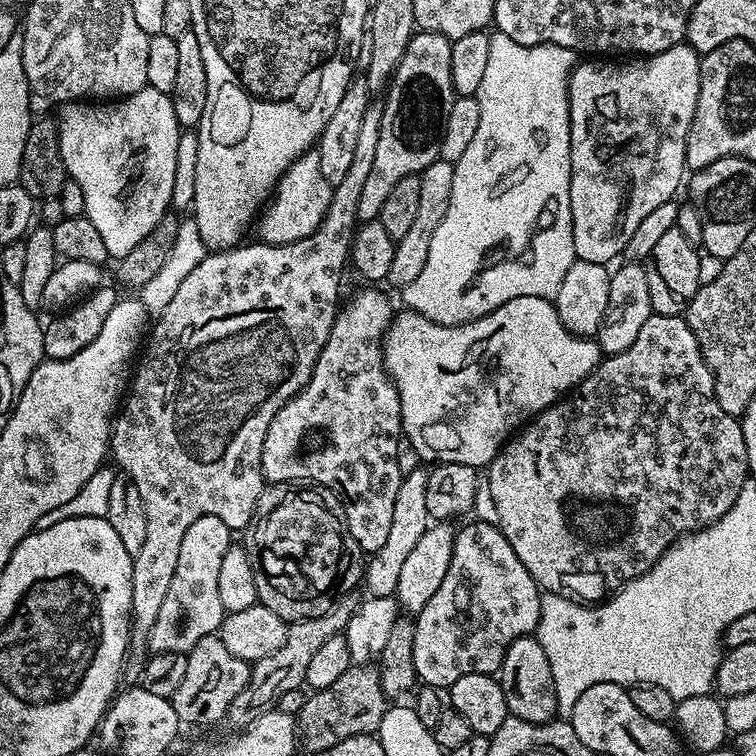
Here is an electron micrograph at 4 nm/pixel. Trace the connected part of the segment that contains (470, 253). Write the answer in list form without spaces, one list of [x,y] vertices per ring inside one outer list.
[[[498,30],[491,33],[488,65],[482,78],[482,86],[478,86],[475,95],[478,111],[480,111],[478,131],[474,133],[466,154],[462,154],[462,158],[454,161],[456,169],[454,170],[454,187],[450,190],[450,206],[446,206],[446,218],[438,222],[438,230],[434,230],[434,238],[430,238],[430,254],[426,254],[426,266],[422,266],[422,274],[418,274],[418,278],[414,278],[414,282],[410,282],[402,290],[405,309],[422,314],[439,324],[468,324],[472,320],[498,310],[498,306],[514,298],[537,296],[552,300],[558,294],[558,286],[562,286],[562,278],[566,278],[566,270],[570,270],[570,266],[577,260],[572,241],[572,211],[568,193],[572,177],[568,78],[577,63],[577,53],[566,46],[557,44],[522,46],[514,42],[514,38],[506,38],[506,34]]]

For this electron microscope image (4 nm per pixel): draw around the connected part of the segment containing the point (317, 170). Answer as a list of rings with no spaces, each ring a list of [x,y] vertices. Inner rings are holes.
[[[315,150],[303,152],[280,176],[274,195],[264,205],[258,216],[259,239],[265,244],[289,244],[306,238],[318,230],[328,212],[332,198],[333,184],[326,182],[322,166],[318,163]]]

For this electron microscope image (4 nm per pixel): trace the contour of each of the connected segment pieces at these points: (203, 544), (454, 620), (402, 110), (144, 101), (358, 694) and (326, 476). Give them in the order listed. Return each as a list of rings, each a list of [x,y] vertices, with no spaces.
[[[203,516],[186,530],[182,538],[182,547],[178,550],[178,566],[174,566],[174,578],[170,582],[170,590],[166,593],[166,602],[162,602],[162,611],[154,621],[154,630],[150,630],[148,639],[149,653],[159,654],[161,652],[187,652],[202,638],[219,633],[220,623],[226,615],[222,602],[218,595],[218,569],[222,566],[222,558],[226,550],[234,543],[234,532],[222,522],[222,518]]]
[[[481,520],[471,523],[457,531],[454,554],[450,558],[446,578],[442,578],[442,586],[434,590],[434,598],[430,598],[430,602],[426,602],[422,611],[414,616],[414,670],[430,688],[447,690],[462,678],[462,674],[499,673],[510,642],[533,635],[540,621],[542,589],[530,570],[522,566],[518,554],[514,554],[514,546],[506,542],[497,525]]]
[[[420,30],[410,38],[410,46],[406,46],[406,54],[396,67],[382,100],[384,113],[382,130],[378,130],[378,151],[358,201],[358,221],[377,219],[390,190],[402,178],[419,176],[426,166],[440,159],[450,106],[454,106],[457,97],[450,78],[451,54],[452,41],[441,32]]]
[[[146,86],[134,94],[113,99],[111,102],[61,104],[58,108],[59,112],[60,116],[58,115],[56,125],[58,126],[58,142],[62,150],[62,162],[64,163],[64,169],[68,171],[68,179],[78,182],[78,187],[82,190],[82,198],[86,198],[84,215],[88,217],[90,222],[94,222],[94,227],[98,229],[98,234],[102,237],[102,242],[106,246],[109,257],[119,258],[130,254],[130,250],[134,250],[134,246],[138,246],[138,242],[142,242],[142,238],[146,238],[146,234],[150,234],[150,230],[154,230],[154,226],[158,226],[158,222],[169,211],[172,202],[174,161],[178,159],[178,138],[182,129],[178,118],[174,118],[174,106],[172,105],[171,95]]]
[[[375,667],[348,668],[342,678],[330,682],[330,686],[313,691],[305,699],[298,713],[298,736],[303,750],[305,748],[312,754],[319,754],[346,738],[379,733],[385,707],[386,697],[379,671]]]
[[[364,286],[364,289],[361,290],[357,296],[352,296],[343,301],[342,307],[336,313],[336,321],[334,322],[334,326],[330,330],[330,338],[326,338],[326,346],[324,349],[318,354],[318,362],[314,366],[314,374],[310,378],[310,382],[306,382],[306,386],[301,390],[299,394],[297,394],[294,398],[290,398],[290,402],[286,402],[286,406],[282,406],[282,410],[278,410],[278,414],[274,414],[274,422],[270,422],[270,430],[266,430],[266,442],[262,446],[262,474],[264,475],[265,481],[269,485],[273,484],[292,484],[293,482],[311,482],[313,485],[328,488],[332,492],[335,492],[337,496],[339,496],[340,501],[344,504],[344,513],[346,514],[346,522],[348,523],[348,529],[350,530],[350,534],[354,534],[354,542],[358,542],[358,546],[363,550],[366,554],[371,554],[377,552],[378,550],[382,550],[382,545],[385,544],[386,538],[388,537],[390,531],[390,522],[394,515],[394,498],[398,498],[398,486],[400,485],[400,481],[402,479],[402,473],[399,470],[398,462],[396,459],[398,458],[398,450],[402,446],[402,429],[400,427],[400,399],[398,398],[398,390],[396,389],[396,384],[392,381],[392,375],[386,370],[386,366],[384,365],[384,334],[388,331],[388,325],[392,323],[392,317],[394,315],[394,307],[392,308],[392,304],[388,301],[388,296],[384,292],[379,292],[379,287],[376,286]]]

